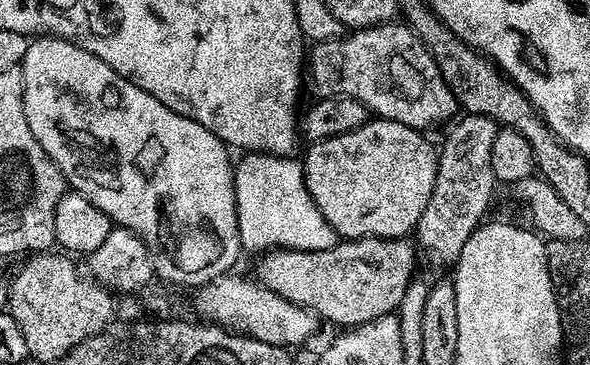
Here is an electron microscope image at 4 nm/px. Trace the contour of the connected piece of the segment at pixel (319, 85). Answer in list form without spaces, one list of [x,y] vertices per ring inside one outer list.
[[[398,21],[347,32],[328,42],[314,43],[310,47],[305,70],[309,75],[310,85],[311,82],[315,85],[316,95],[340,94],[361,100],[361,104],[365,104],[374,117],[397,120],[397,124],[405,124],[420,132],[430,131],[430,126],[439,126],[442,122],[450,123],[456,117],[455,109],[460,109],[461,106],[453,96],[449,84],[445,84],[441,68],[437,68],[437,60],[433,60],[429,48],[425,48],[423,41],[412,32],[410,26]]]

